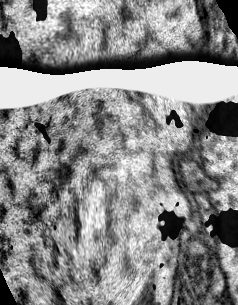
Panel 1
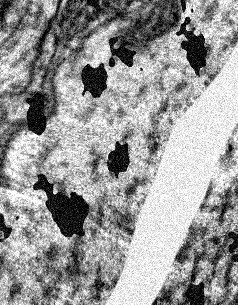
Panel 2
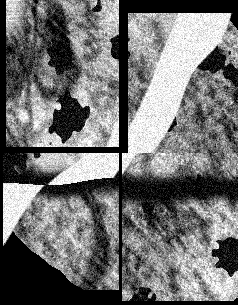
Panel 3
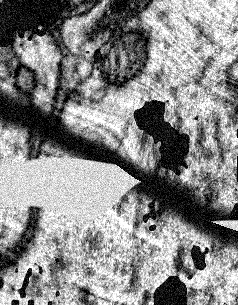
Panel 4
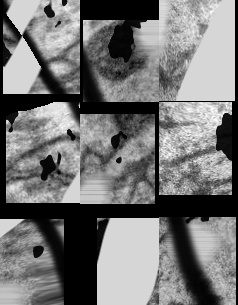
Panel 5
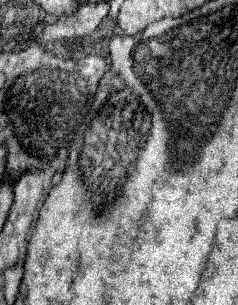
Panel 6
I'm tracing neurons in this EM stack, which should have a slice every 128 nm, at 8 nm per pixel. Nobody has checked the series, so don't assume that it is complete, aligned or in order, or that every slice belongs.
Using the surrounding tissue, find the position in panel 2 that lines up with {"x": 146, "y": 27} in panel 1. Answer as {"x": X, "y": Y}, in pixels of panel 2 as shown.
{"x": 10, "y": 245}

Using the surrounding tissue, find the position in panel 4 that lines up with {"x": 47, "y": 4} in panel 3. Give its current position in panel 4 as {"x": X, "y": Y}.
{"x": 159, "y": 4}

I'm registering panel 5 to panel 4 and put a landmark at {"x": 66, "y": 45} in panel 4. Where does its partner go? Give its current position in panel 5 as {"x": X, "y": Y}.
{"x": 134, "y": 194}

